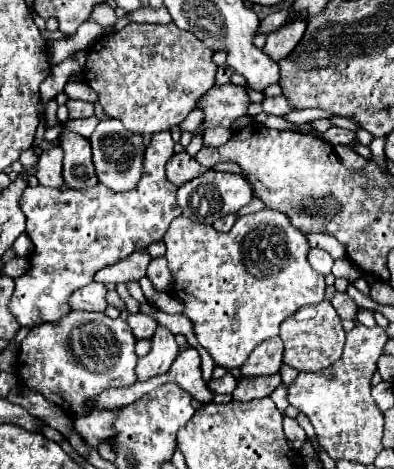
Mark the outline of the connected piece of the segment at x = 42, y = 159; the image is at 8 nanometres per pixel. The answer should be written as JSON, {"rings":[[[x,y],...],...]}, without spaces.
{"rings":[[[56,145],[52,149],[40,151],[38,165],[36,165],[36,177],[40,185],[46,187],[60,187],[64,183],[62,179],[62,149]]]}

